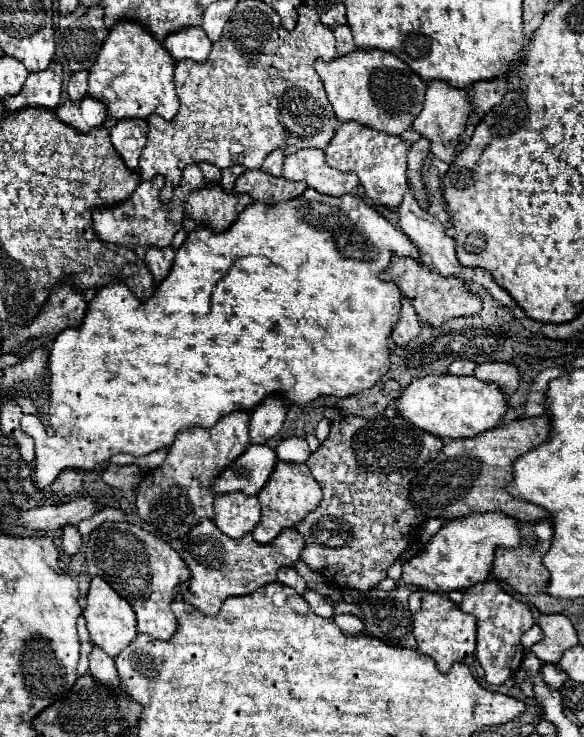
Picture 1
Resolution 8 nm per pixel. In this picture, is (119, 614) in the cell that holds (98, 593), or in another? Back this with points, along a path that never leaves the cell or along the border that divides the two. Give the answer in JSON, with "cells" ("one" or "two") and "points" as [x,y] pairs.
{"cells":"one","points":[[110,601]]}

